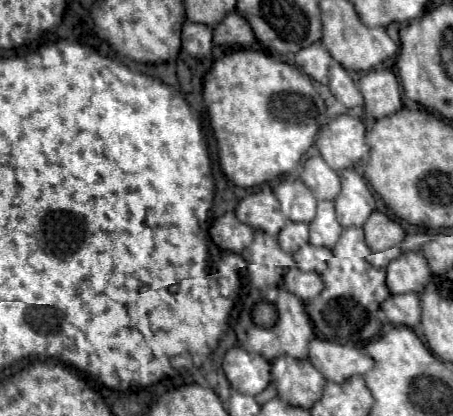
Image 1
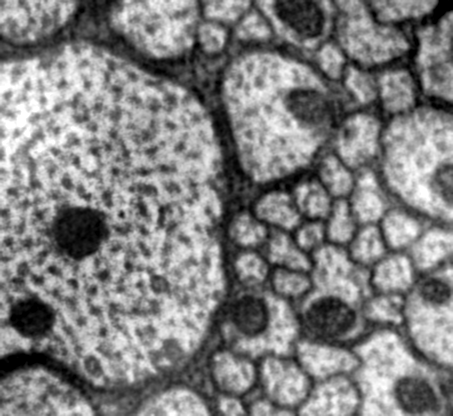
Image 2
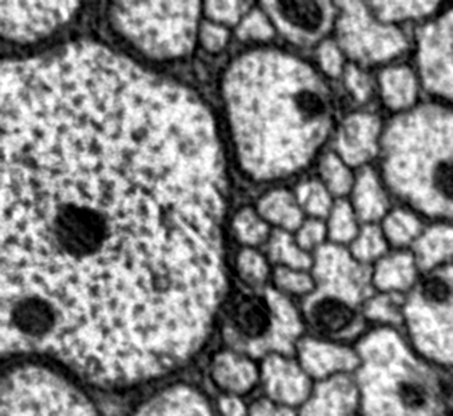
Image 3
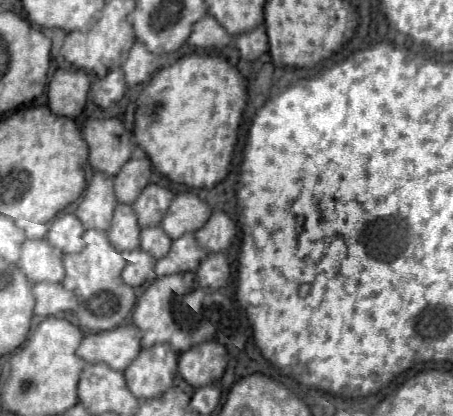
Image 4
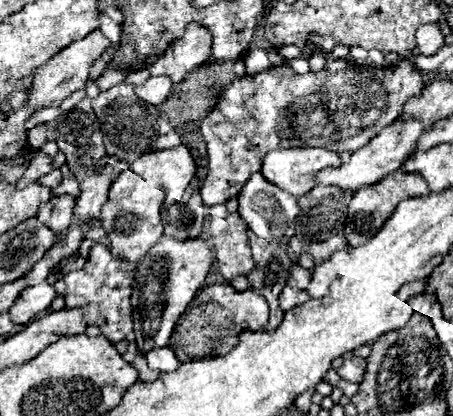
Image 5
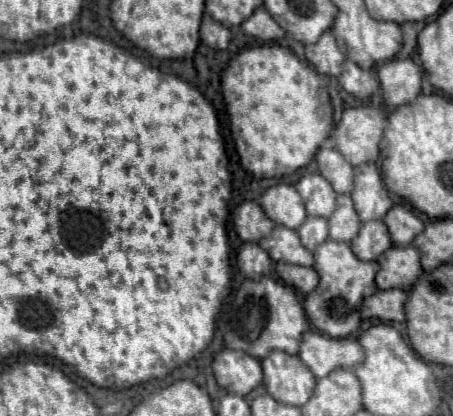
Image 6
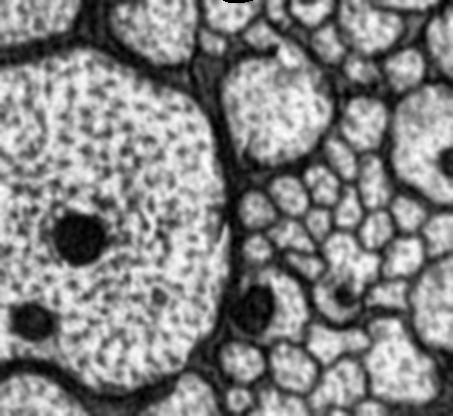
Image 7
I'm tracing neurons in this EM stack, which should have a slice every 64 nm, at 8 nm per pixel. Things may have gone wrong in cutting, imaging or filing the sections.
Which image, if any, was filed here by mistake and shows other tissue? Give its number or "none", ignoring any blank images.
5

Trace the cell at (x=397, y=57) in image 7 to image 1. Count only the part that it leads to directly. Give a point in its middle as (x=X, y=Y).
(x=381, y=91)

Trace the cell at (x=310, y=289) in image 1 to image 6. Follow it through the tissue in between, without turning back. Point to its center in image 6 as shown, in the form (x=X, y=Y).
(x=306, y=279)

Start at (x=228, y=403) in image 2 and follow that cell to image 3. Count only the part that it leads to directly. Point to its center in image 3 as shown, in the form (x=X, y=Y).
(x=233, y=408)

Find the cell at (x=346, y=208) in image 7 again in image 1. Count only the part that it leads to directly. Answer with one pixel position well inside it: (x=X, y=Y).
(x=324, y=232)

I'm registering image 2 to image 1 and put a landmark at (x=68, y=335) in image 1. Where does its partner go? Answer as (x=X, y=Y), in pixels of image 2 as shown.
(x=53, y=336)

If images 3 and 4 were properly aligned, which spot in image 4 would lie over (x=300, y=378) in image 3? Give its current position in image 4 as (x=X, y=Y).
(x=138, y=370)

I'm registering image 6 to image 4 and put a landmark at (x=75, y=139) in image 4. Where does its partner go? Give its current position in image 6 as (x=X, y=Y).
(x=391, y=131)

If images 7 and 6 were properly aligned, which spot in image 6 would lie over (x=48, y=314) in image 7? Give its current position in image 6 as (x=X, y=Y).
(x=52, y=305)

